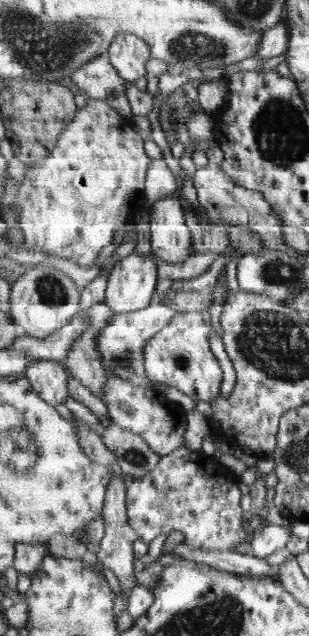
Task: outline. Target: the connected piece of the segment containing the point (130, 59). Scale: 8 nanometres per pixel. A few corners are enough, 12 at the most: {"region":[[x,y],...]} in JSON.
{"region":[[136,34],[114,40],[109,52],[118,75],[135,85],[152,58]]}

